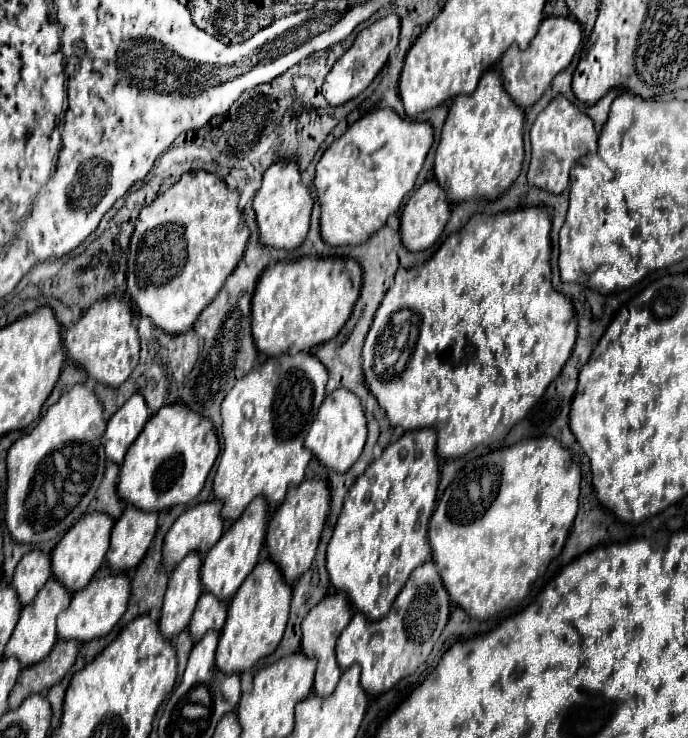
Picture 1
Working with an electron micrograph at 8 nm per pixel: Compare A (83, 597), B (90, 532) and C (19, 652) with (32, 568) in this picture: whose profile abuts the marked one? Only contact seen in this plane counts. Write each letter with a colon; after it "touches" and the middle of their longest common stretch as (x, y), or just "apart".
A: apart
B: touches (50, 564)
C: touches (38, 593)

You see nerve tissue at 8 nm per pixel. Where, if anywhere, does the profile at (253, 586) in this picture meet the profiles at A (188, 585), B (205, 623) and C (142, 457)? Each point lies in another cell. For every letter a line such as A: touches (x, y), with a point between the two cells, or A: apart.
A: apart
B: touches (225, 618)
C: apart

